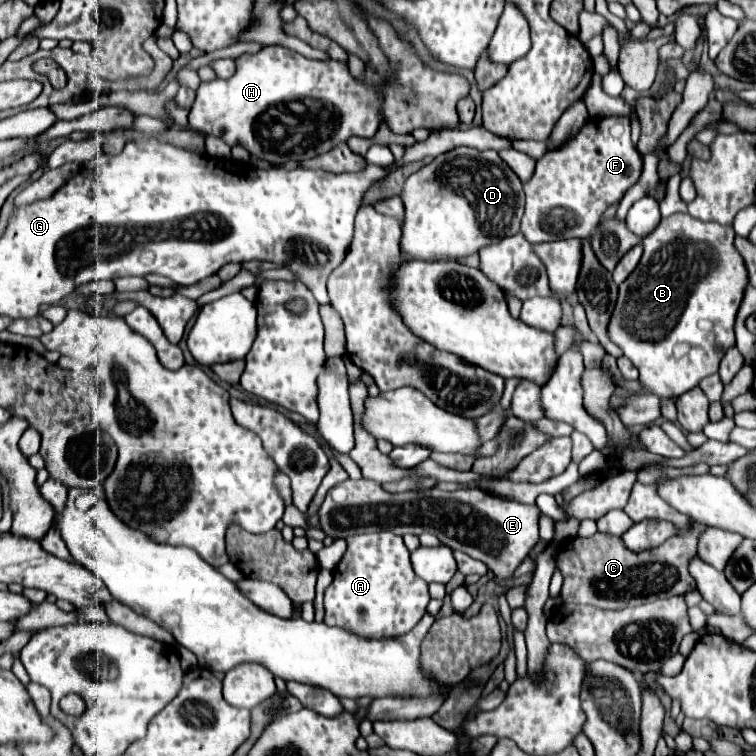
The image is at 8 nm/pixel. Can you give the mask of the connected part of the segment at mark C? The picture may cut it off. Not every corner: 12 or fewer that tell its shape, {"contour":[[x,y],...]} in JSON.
{"contour":[[706,526],[632,552],[596,532],[560,546],[560,598],[602,610],[696,590]]}

